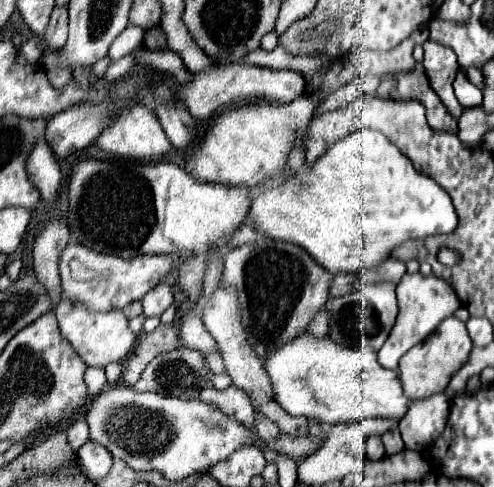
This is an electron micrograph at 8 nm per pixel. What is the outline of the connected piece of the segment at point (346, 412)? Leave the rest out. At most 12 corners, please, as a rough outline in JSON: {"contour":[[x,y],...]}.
{"contour":[[310,331],[264,359],[274,397],[318,423],[402,419],[400,373]]}

